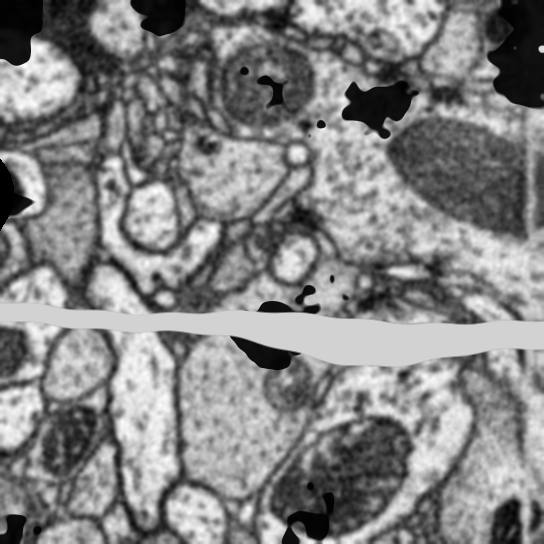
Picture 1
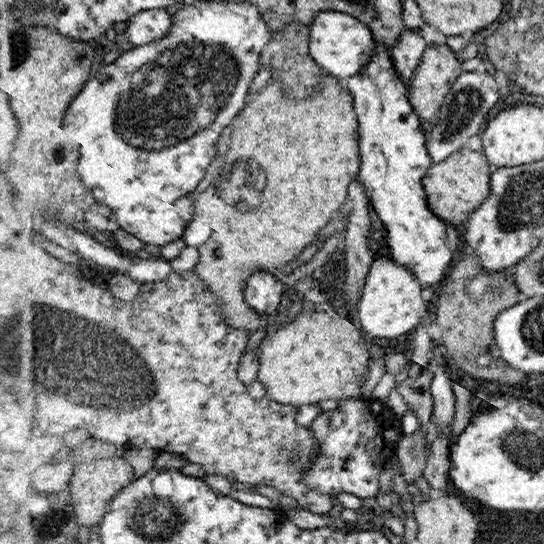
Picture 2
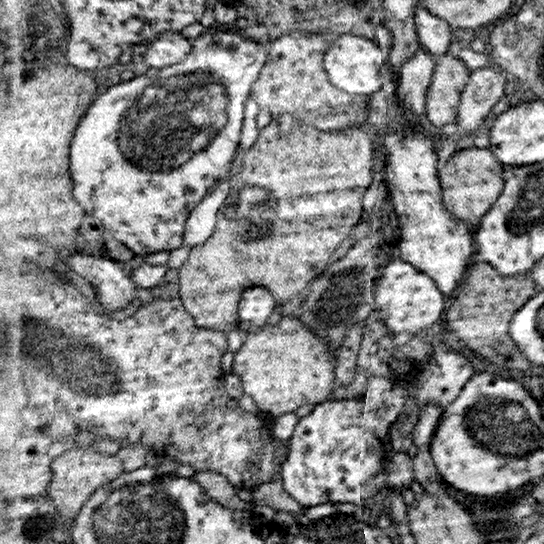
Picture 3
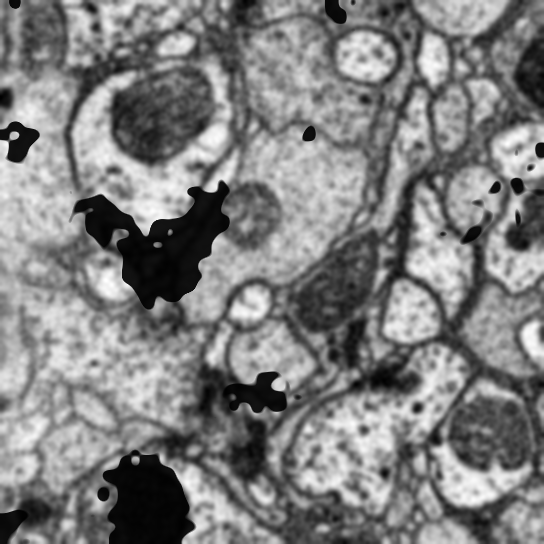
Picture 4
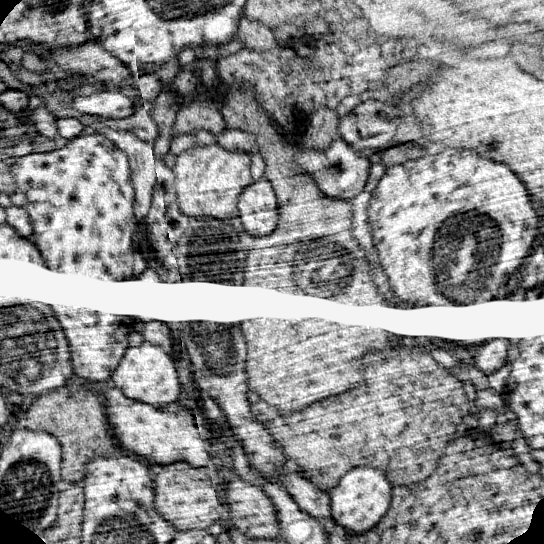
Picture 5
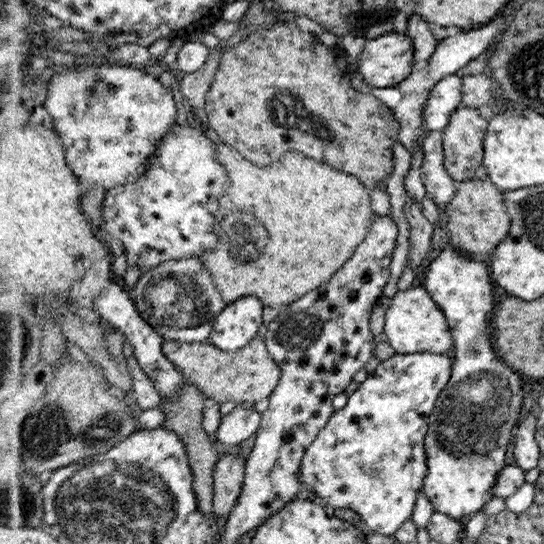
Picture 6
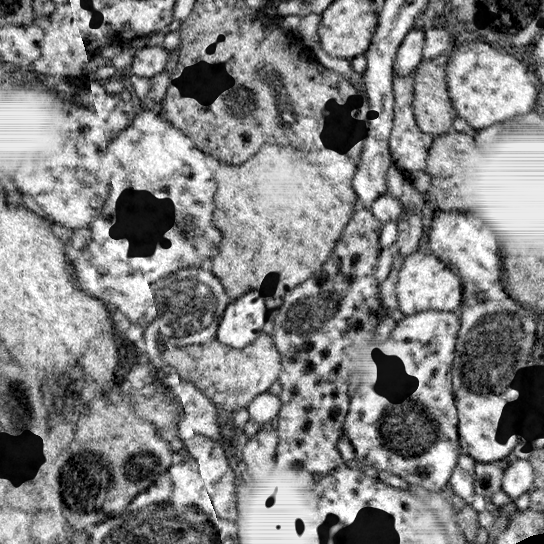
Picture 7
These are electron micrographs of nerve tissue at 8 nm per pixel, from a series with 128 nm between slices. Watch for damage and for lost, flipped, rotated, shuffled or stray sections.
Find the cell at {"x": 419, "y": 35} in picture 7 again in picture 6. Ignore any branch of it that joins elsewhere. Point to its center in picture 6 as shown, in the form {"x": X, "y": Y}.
{"x": 445, "y": 97}

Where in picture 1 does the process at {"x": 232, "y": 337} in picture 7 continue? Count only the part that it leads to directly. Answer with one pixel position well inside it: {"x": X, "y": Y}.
{"x": 294, "y": 253}

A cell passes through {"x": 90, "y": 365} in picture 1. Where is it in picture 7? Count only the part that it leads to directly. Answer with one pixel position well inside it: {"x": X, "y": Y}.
{"x": 460, "y": 175}

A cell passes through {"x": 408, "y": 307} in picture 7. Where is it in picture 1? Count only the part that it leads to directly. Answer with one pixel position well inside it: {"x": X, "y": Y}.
{"x": 150, "y": 220}

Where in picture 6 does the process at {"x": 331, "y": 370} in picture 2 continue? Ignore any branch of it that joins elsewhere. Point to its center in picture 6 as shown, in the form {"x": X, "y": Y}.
{"x": 247, "y": 376}

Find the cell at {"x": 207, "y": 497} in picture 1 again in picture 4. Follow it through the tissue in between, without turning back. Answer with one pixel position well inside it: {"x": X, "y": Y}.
{"x": 369, "y": 57}

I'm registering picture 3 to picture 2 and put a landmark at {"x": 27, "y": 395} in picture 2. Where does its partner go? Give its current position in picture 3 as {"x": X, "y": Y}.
{"x": 17, "y": 399}

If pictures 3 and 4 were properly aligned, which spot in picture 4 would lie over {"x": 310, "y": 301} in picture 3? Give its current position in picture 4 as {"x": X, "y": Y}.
{"x": 309, "y": 290}

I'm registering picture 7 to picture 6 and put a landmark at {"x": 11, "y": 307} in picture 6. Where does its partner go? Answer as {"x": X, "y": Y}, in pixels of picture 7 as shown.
{"x": 27, "y": 372}

